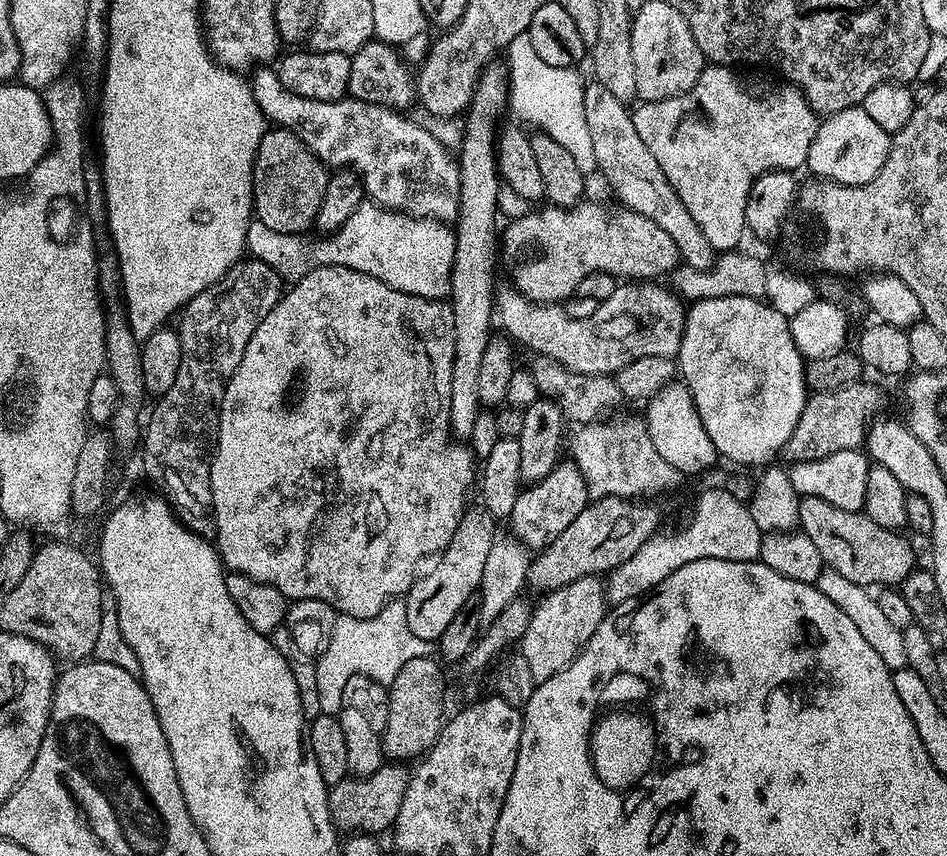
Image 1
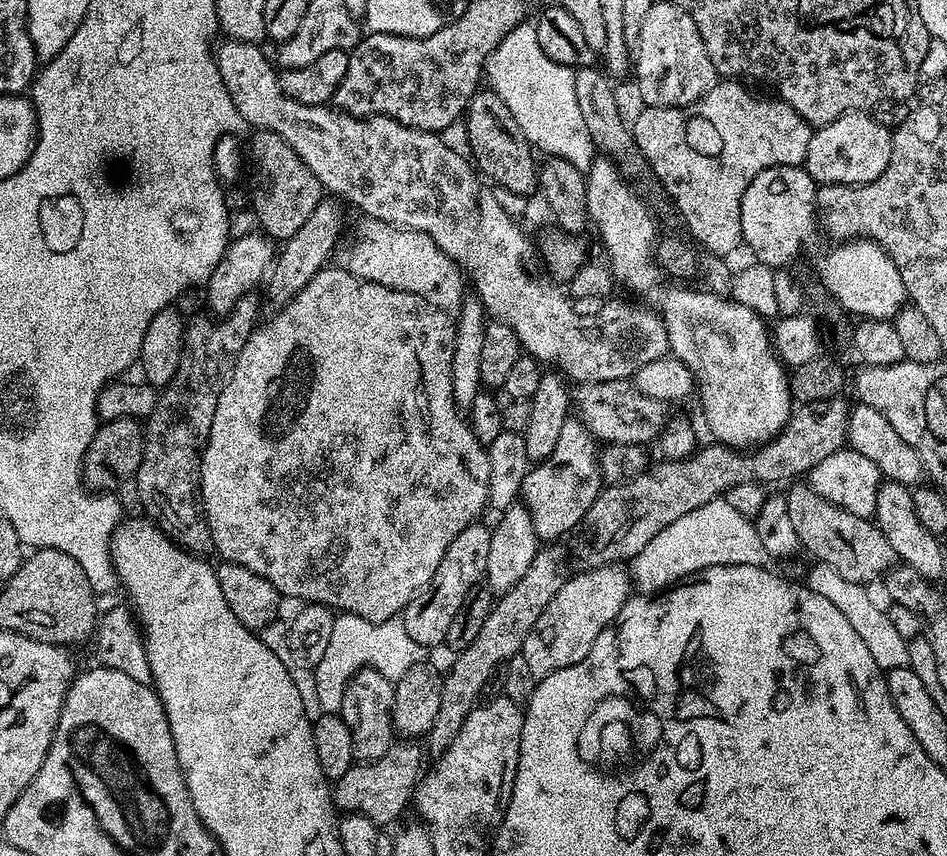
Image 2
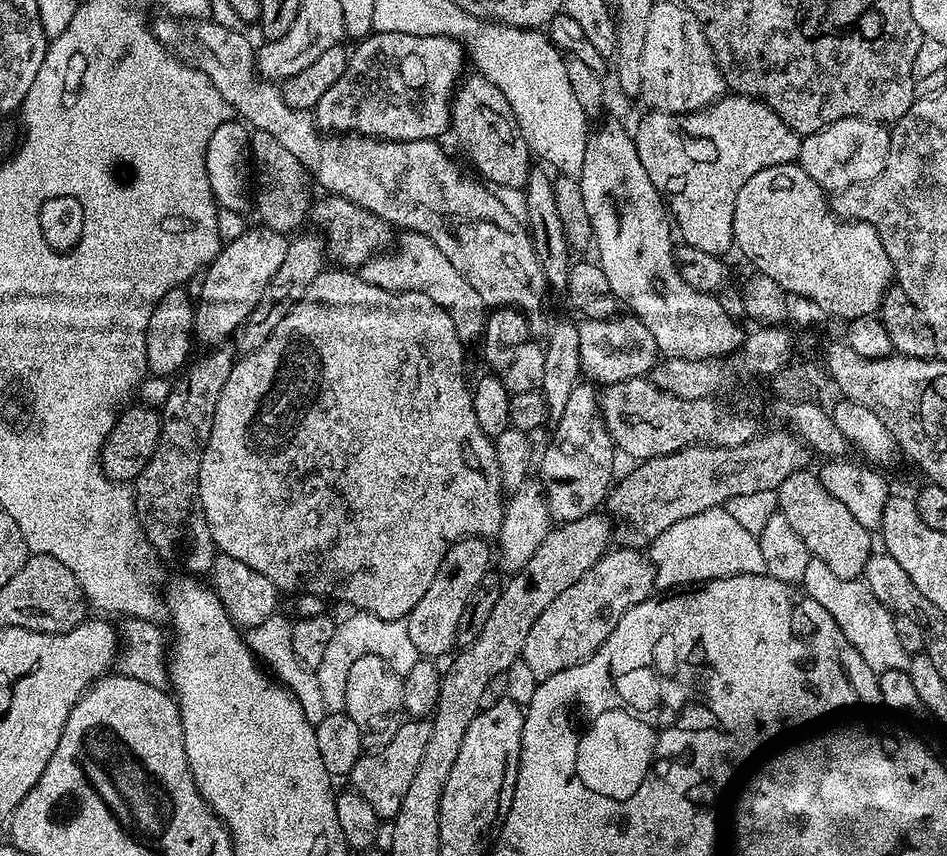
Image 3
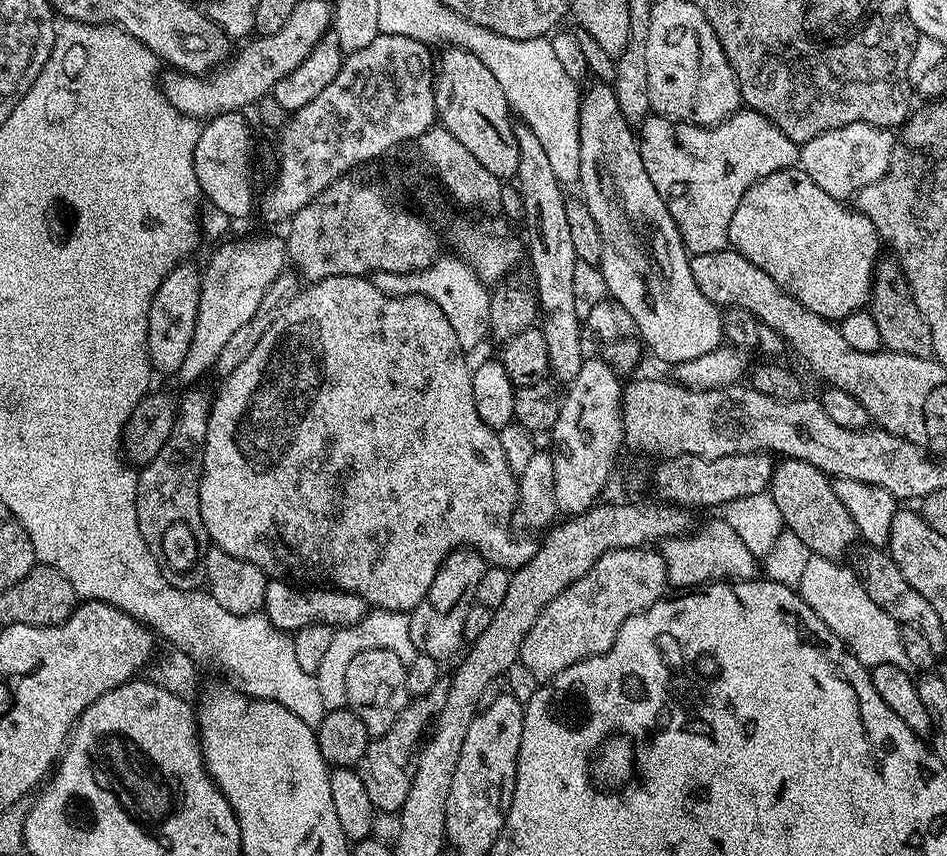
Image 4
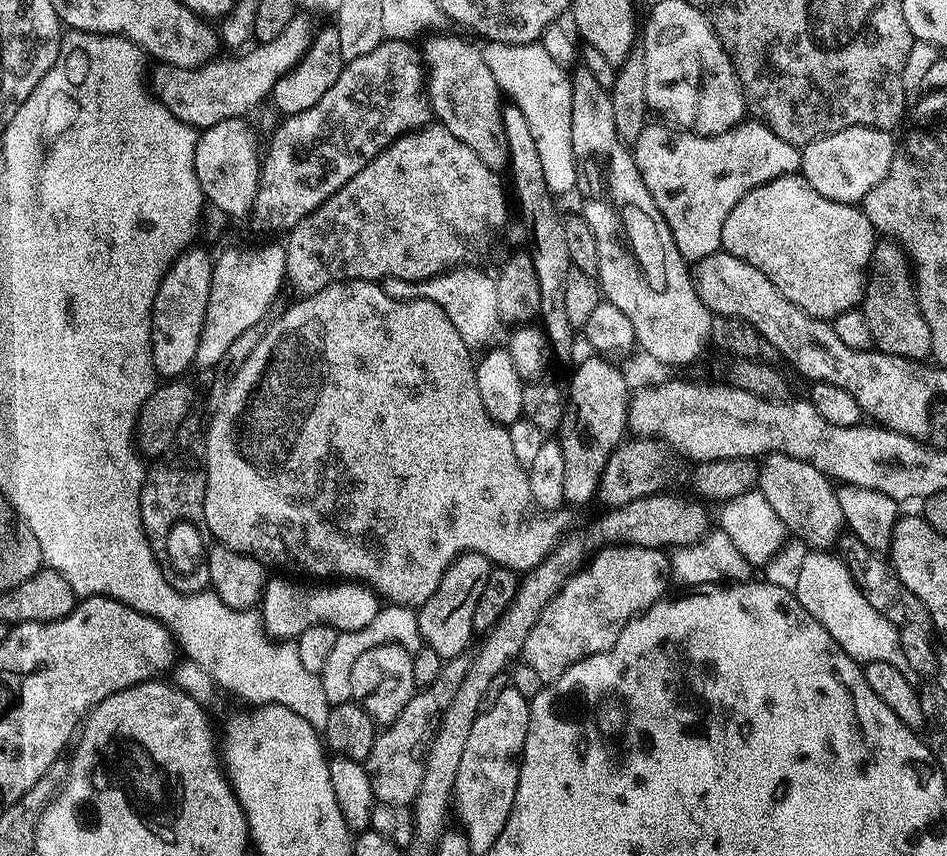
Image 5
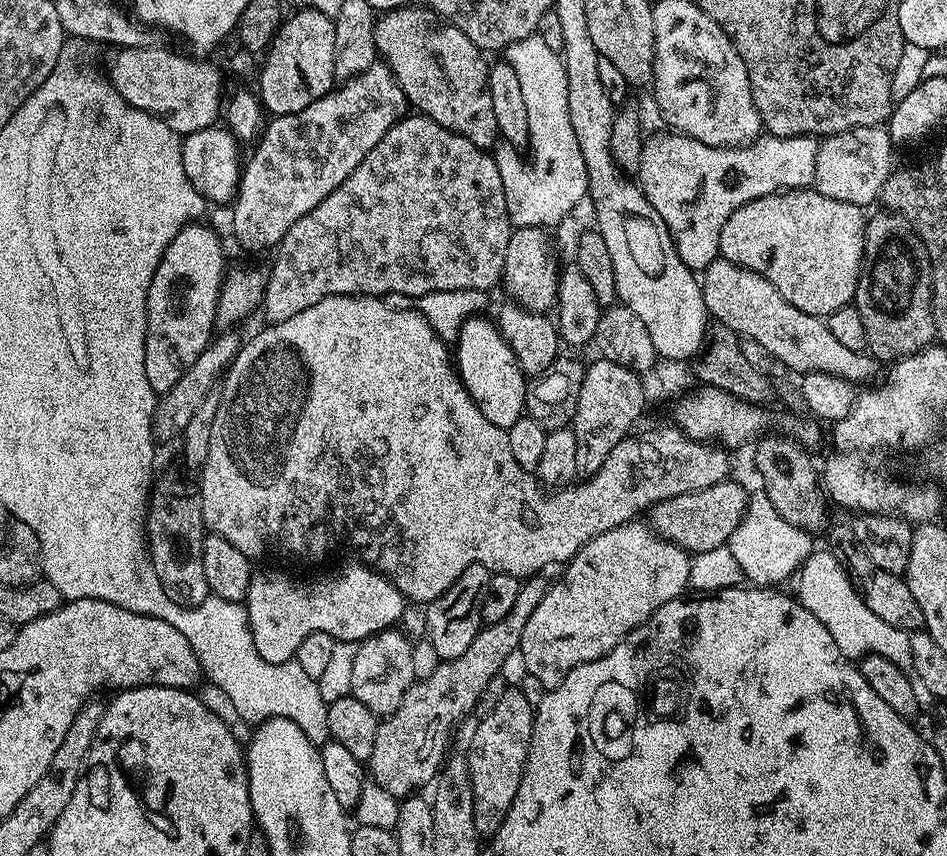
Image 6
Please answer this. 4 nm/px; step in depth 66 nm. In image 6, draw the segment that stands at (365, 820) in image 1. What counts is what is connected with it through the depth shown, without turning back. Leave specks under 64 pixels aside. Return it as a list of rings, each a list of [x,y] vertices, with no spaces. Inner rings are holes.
[[[544,574],[527,577],[506,618],[481,627],[474,642],[466,646],[466,654],[453,660],[441,660],[438,670],[434,670],[430,678],[414,681],[410,690],[406,690],[406,698],[402,698],[402,706],[380,720],[378,735],[374,738],[374,754],[370,754],[366,762],[371,783],[382,786],[382,790],[394,797],[403,798],[413,795],[423,784],[431,785],[435,781],[449,751],[448,735],[456,720],[462,719],[479,702],[480,695],[503,670],[504,663],[517,655],[522,630],[526,630],[530,614],[538,610],[538,602],[542,602],[548,593],[550,580],[546,577]]]

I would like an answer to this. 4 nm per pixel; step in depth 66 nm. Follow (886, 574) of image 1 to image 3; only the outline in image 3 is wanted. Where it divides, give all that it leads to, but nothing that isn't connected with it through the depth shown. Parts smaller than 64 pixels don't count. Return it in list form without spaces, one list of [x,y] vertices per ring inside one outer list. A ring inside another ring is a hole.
[[[805,470],[790,474],[790,478],[786,478],[786,482],[782,482],[782,486],[776,492],[776,503],[778,511],[790,522],[790,529],[802,538],[815,559],[826,562],[826,566],[830,566],[830,570],[834,570],[838,578],[854,580],[863,577],[866,562],[872,557],[874,551],[873,533],[866,526],[862,526],[862,522],[858,522],[854,514],[850,514],[850,510],[846,510],[846,506],[842,506],[842,502],[834,498],[834,494],[830,494],[830,490],[822,486],[819,475],[815,471]]]

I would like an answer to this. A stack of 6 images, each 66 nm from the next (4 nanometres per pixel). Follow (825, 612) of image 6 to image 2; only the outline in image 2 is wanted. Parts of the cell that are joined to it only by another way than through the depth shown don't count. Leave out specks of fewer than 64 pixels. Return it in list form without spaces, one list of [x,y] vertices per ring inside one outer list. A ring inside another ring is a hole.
[[[819,562],[813,563],[813,565],[806,577],[808,588],[814,590],[814,594],[822,594],[822,598],[828,599],[844,615],[846,622],[850,622],[850,626],[854,626],[858,638],[862,638],[862,642],[866,642],[871,656],[874,657],[874,662],[878,662],[878,666],[885,670],[907,668],[908,641],[902,638],[902,634],[898,634],[898,630],[894,630],[887,611],[883,607],[879,608],[872,601],[872,596],[868,593],[869,589],[858,582],[850,582],[847,578],[842,578],[842,574],[838,574],[838,570],[834,570],[834,566],[826,566]]]

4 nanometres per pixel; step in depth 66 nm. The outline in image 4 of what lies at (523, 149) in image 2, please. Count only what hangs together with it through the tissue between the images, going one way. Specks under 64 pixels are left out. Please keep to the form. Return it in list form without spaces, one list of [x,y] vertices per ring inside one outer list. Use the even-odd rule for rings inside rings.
[[[448,46],[444,53],[438,56],[438,71],[435,73],[436,81],[436,114],[439,123],[490,174],[494,174],[501,182],[513,179],[518,170],[518,142],[514,138],[514,113],[508,107],[506,94],[502,94],[502,86],[498,86],[498,78],[490,74],[486,62],[465,48]]]

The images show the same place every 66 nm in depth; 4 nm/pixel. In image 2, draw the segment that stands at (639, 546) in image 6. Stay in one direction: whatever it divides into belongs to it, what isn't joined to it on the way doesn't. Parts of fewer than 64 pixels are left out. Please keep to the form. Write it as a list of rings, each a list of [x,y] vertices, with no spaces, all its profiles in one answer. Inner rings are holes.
[[[623,563],[598,564],[585,569],[565,579],[562,590],[550,598],[550,606],[538,614],[538,622],[534,622],[530,634],[526,634],[522,655],[536,682],[545,680],[554,670],[566,670],[566,666],[582,662],[582,658],[590,654],[594,638],[615,621],[624,603],[633,595],[632,578]]]

